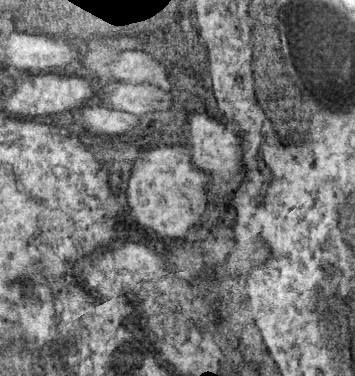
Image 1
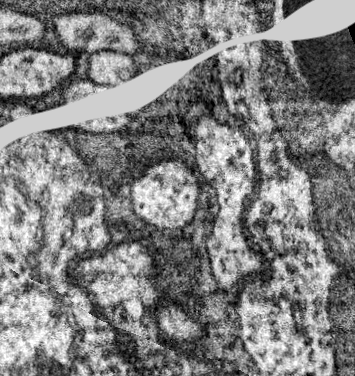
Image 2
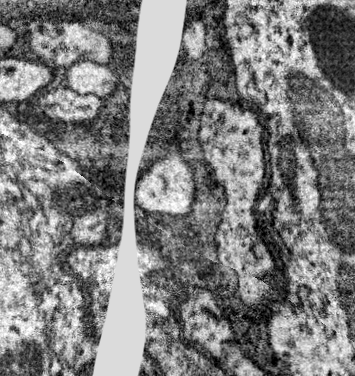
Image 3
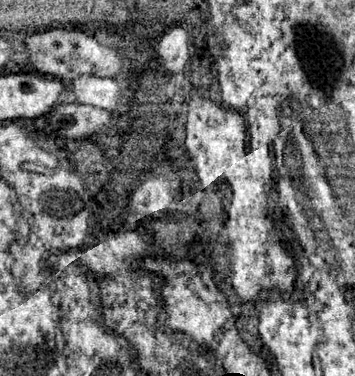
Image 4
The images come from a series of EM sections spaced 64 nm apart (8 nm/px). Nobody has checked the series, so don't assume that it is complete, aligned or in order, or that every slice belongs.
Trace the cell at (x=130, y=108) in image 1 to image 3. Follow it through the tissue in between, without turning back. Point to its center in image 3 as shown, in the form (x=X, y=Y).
(x=87, y=78)

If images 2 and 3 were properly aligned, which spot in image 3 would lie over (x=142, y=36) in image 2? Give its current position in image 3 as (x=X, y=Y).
(x=126, y=45)

